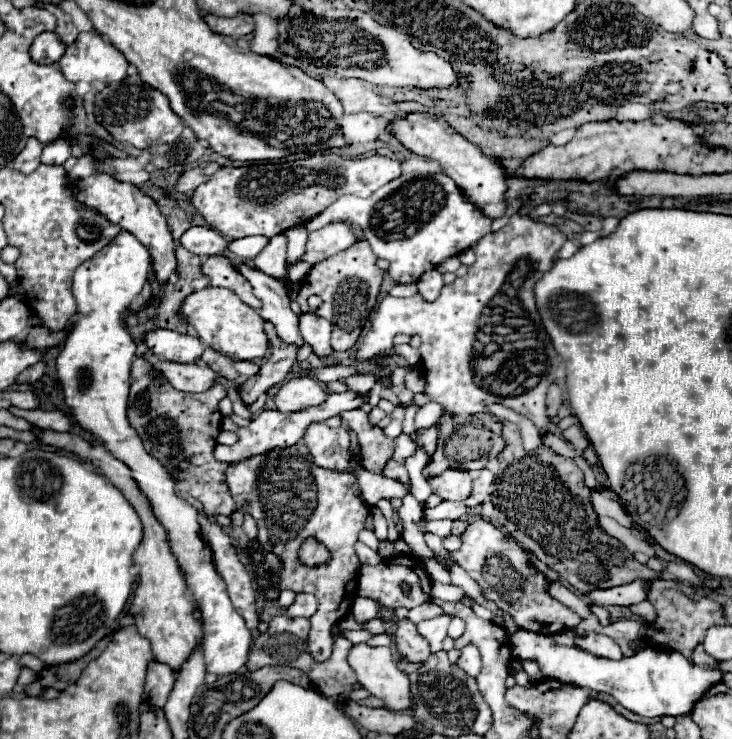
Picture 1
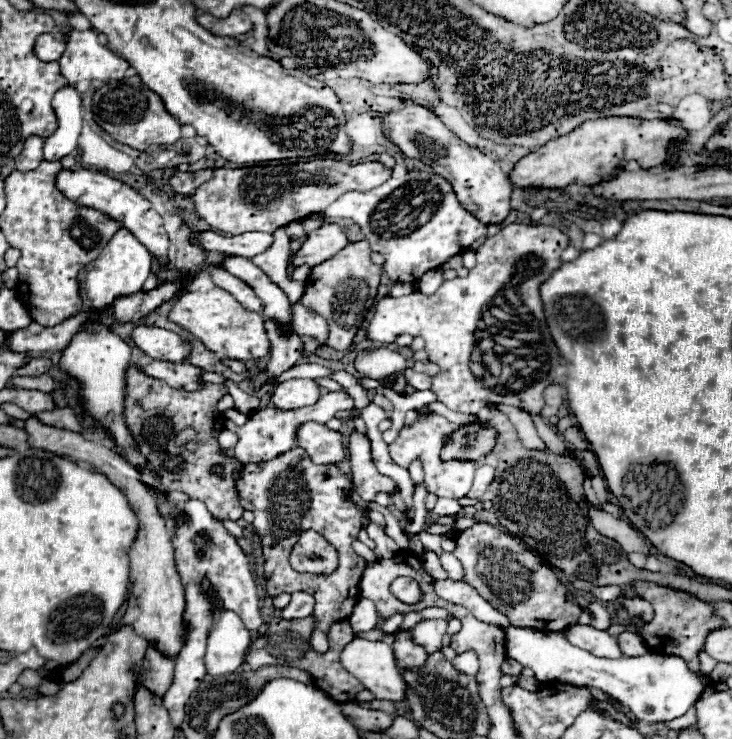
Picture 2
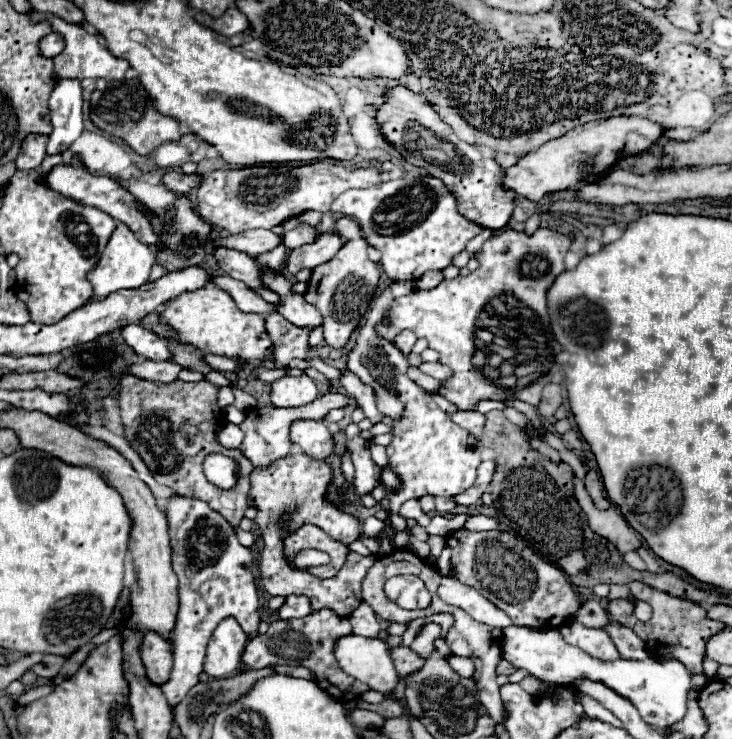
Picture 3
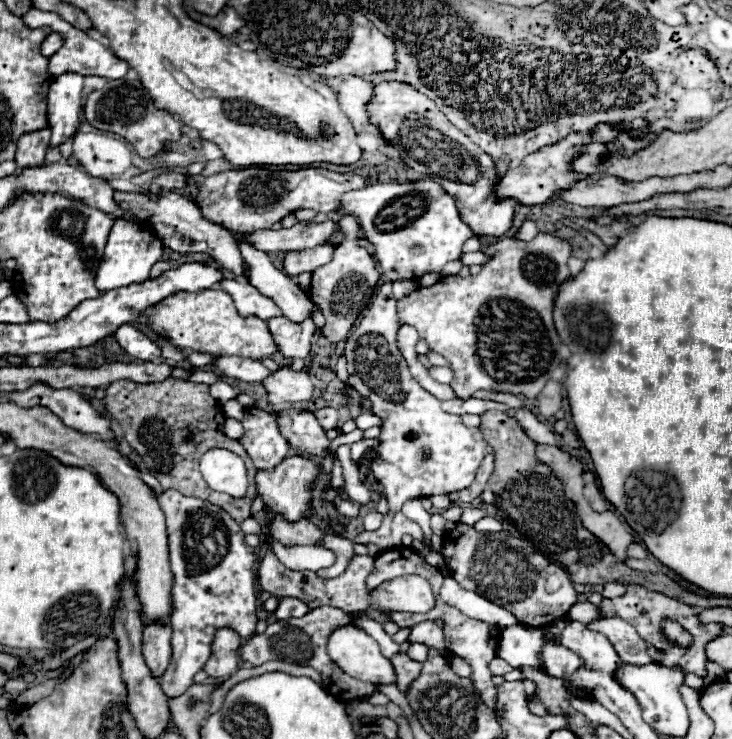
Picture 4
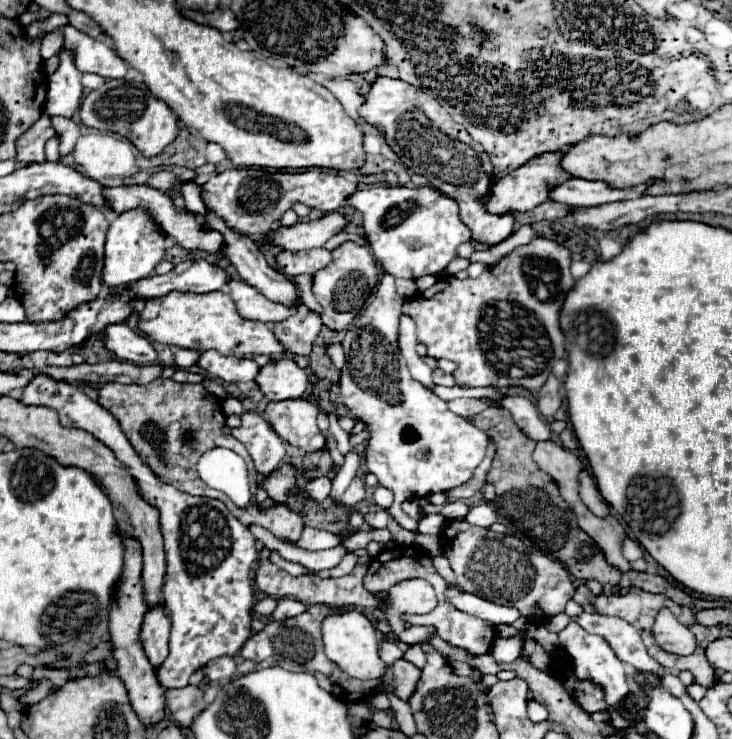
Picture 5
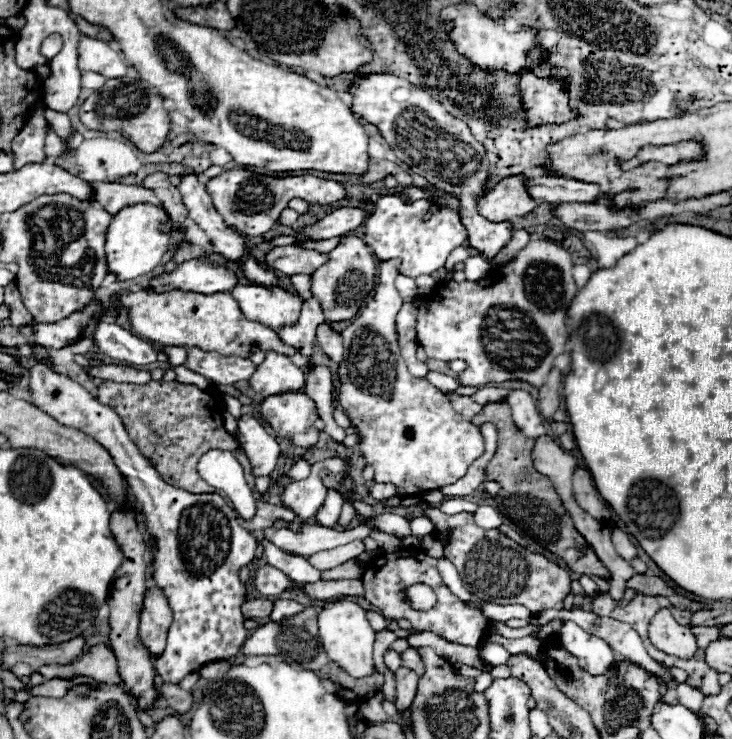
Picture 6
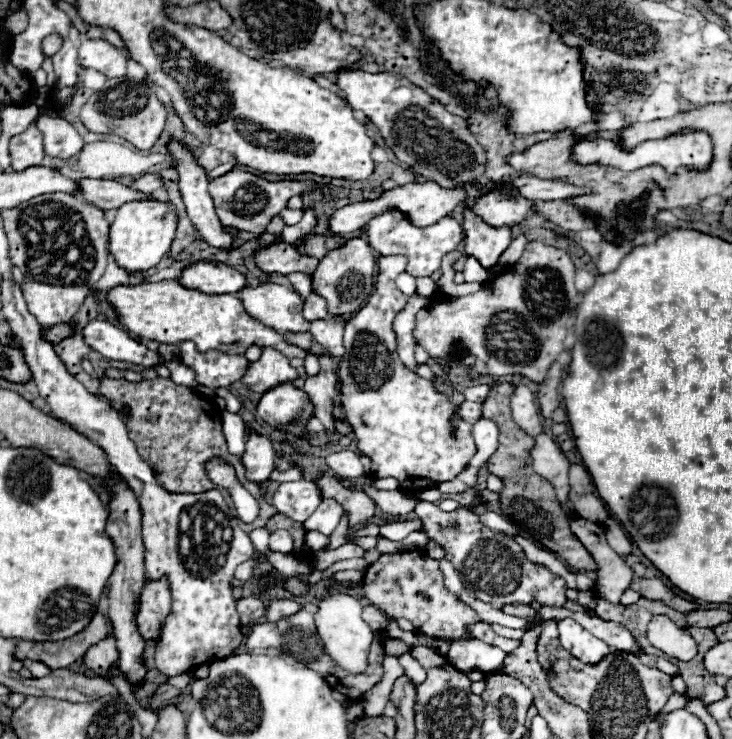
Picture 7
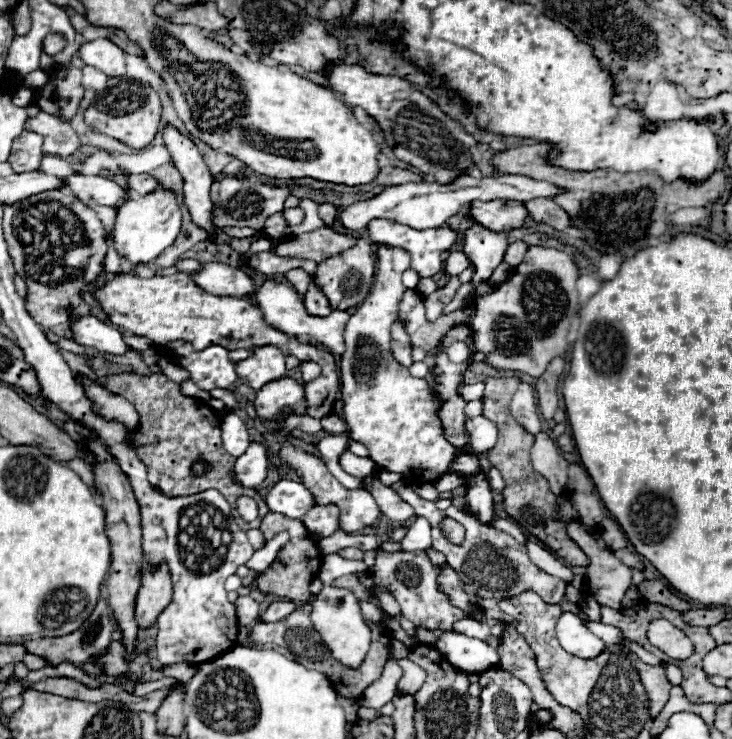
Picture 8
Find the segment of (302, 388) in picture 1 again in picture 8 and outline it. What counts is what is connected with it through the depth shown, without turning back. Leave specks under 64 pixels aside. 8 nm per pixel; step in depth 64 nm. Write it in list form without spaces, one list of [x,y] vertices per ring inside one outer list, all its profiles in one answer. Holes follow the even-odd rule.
[[[258,346],[254,354],[236,364],[238,378],[254,390],[260,390],[266,382],[286,376],[284,354],[276,346]]]

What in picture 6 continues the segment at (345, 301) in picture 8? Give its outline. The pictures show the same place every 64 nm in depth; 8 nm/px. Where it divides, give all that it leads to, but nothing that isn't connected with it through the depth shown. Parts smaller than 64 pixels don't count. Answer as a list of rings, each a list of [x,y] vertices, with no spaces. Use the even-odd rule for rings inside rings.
[[[356,236],[342,238],[342,242],[328,254],[328,262],[312,274],[312,296],[320,300],[328,322],[352,320],[360,312],[360,308],[374,292],[376,268],[378,268],[378,258],[370,250],[370,246],[364,244],[362,238]],[[344,278],[362,278],[364,282],[340,282]]]

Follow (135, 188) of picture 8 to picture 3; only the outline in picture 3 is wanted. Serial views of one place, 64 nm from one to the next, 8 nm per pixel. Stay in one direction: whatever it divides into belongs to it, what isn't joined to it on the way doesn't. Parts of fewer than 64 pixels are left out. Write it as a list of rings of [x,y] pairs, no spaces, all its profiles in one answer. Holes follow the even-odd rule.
[[[168,172],[164,178],[162,178],[162,184],[176,192],[176,194],[188,194],[192,188],[196,188],[200,184],[200,176],[198,174],[178,174],[178,172]]]

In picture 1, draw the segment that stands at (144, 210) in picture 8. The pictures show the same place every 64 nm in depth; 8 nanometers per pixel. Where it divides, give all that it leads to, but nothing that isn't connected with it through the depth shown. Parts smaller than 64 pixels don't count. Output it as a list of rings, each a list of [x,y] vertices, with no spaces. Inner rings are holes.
[[[122,230],[102,252],[98,252],[96,256],[92,256],[88,262],[84,262],[80,268],[76,268],[74,272],[74,298],[78,302],[78,318],[72,332],[68,334],[60,356],[56,358],[56,370],[58,370],[58,378],[64,386],[64,396],[66,396],[66,404],[72,406],[72,416],[74,420],[88,430],[90,434],[94,434],[96,438],[100,438],[108,450],[112,450],[112,454],[116,454],[116,458],[120,458],[126,466],[132,466],[132,476],[136,478],[136,482],[140,482],[140,490],[144,490],[144,494],[148,494],[148,500],[152,502],[152,510],[156,512],[156,518],[160,518],[162,526],[168,532],[168,540],[170,540],[170,548],[180,564],[180,568],[184,570],[186,582],[192,590],[194,600],[200,604],[200,612],[204,618],[204,660],[206,660],[206,670],[210,674],[232,674],[238,672],[248,658],[250,646],[252,646],[252,632],[246,626],[244,618],[234,610],[234,606],[230,604],[230,598],[226,594],[226,584],[222,582],[222,578],[218,576],[218,572],[214,570],[214,566],[210,564],[210,550],[204,548],[202,540],[198,538],[198,522],[196,522],[196,508],[190,506],[188,502],[184,502],[180,496],[176,496],[174,492],[174,478],[170,474],[164,472],[164,468],[160,466],[160,462],[156,458],[152,458],[144,446],[140,436],[136,434],[136,430],[132,430],[132,426],[128,424],[126,418],[126,408],[128,408],[128,388],[130,388],[130,368],[132,368],[132,360],[134,360],[134,352],[136,352],[136,344],[130,338],[130,332],[124,324],[124,312],[128,310],[128,306],[132,304],[132,300],[140,294],[148,272],[150,272],[150,254],[148,250],[126,230]]]

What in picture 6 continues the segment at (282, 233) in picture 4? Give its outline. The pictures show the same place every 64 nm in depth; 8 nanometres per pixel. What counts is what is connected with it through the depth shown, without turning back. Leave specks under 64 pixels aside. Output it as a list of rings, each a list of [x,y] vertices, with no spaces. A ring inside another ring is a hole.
[[[338,208],[318,220],[316,224],[310,224],[306,228],[300,228],[294,236],[296,238],[312,238],[312,240],[326,240],[334,236],[344,236],[356,230],[368,216],[372,214],[372,208]]]

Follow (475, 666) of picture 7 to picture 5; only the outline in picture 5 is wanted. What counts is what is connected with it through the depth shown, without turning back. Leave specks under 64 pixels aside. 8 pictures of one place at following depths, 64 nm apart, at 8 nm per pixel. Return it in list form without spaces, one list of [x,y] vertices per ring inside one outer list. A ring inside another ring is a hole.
[[[496,638],[490,646],[490,656],[496,662],[514,662],[520,656],[520,640],[522,638]]]

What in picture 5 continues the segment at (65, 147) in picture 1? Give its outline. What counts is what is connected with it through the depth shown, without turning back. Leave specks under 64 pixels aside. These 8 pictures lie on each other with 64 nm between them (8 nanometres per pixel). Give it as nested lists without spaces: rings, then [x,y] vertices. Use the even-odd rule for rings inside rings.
[[[64,48],[60,52],[58,70],[48,76],[47,87],[44,113],[48,116],[72,118],[72,114],[80,106],[82,72],[76,70],[70,50]]]

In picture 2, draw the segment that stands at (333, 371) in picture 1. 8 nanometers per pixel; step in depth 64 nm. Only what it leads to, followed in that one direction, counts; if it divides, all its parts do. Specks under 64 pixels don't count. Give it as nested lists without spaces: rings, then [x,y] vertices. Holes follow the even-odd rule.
[[[300,364],[300,366],[288,368],[272,382],[282,382],[282,380],[290,380],[290,378],[318,378],[318,376],[328,376],[328,374],[330,374],[330,370],[320,364]]]

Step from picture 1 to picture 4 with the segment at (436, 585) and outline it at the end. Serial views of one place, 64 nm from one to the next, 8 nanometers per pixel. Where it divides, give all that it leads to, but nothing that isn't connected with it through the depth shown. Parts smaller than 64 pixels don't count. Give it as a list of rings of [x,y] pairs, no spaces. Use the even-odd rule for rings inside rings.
[[[454,578],[444,580],[440,596],[444,602],[454,606],[456,610],[460,610],[460,612],[464,612],[476,620],[484,620],[490,626],[512,626],[518,622],[516,616],[510,614],[506,608],[478,596],[476,592],[460,588]]]

